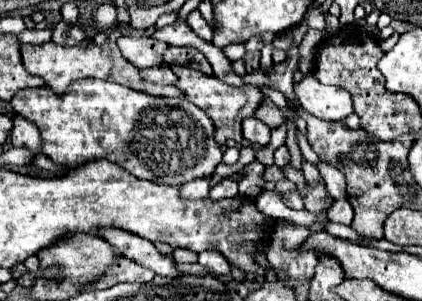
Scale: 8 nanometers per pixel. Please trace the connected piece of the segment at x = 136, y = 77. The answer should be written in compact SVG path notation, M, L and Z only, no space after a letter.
M106 40L102 46L90 42L90 44L78 44L78 46L60 46L54 42L46 42L40 46L32 46L32 44L22 44L20 46L20 54L24 58L24 66L30 74L38 74L40 78L46 80L46 86L52 92L66 92L68 84L74 80L82 80L82 78L100 78L100 80L108 80L108 82L120 82L122 86L134 88L134 90L142 90L144 88L144 80L140 78L140 72L136 66L132 66L128 60L122 58L122 54L116 44L112 40Z

